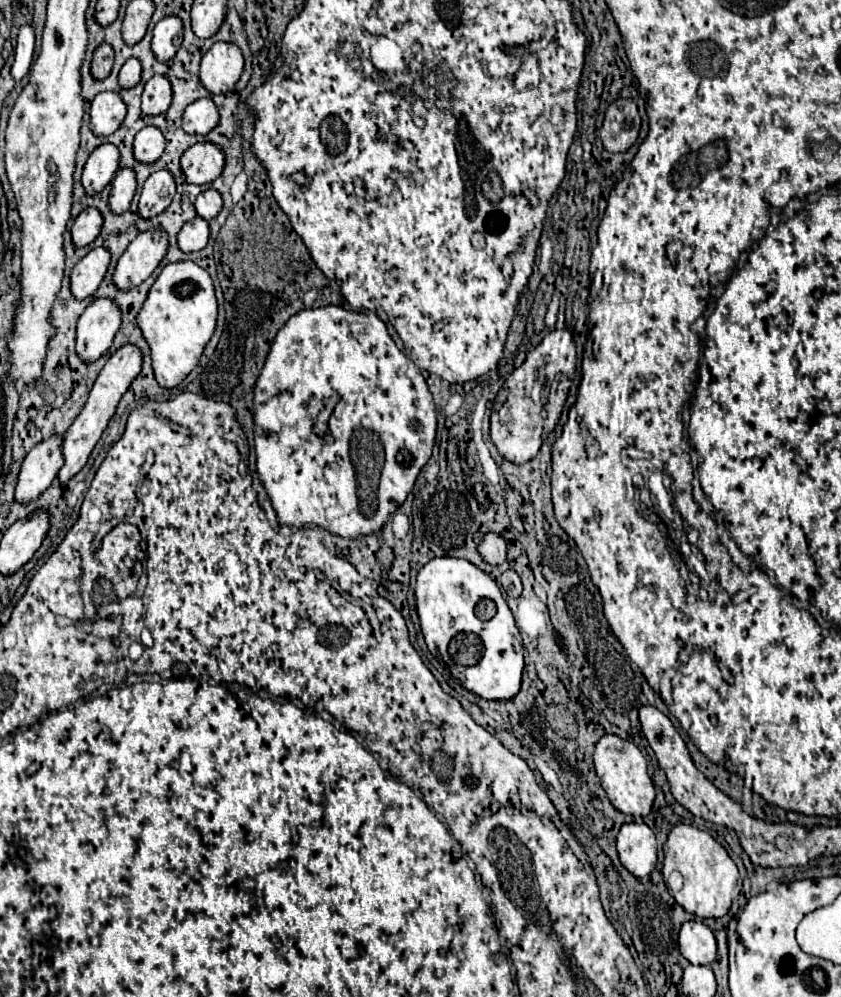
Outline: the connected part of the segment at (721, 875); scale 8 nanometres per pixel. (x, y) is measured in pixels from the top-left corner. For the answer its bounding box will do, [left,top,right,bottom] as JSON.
[662,824,742,918]

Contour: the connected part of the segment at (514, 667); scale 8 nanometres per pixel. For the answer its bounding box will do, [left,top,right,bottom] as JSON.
[416,558,524,700]

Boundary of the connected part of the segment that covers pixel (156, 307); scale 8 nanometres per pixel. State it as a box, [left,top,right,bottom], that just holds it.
[136,262,216,388]

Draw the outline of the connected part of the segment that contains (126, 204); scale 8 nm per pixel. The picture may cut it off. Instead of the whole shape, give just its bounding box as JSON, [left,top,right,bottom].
[108,168,136,214]

